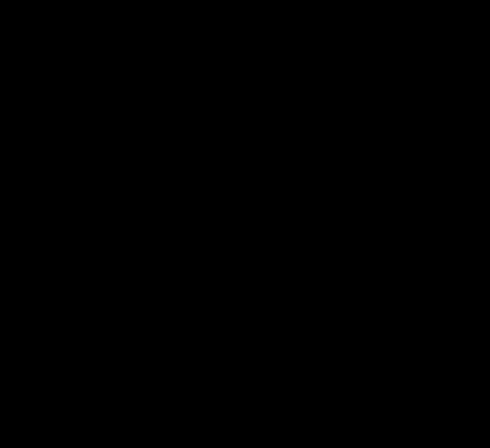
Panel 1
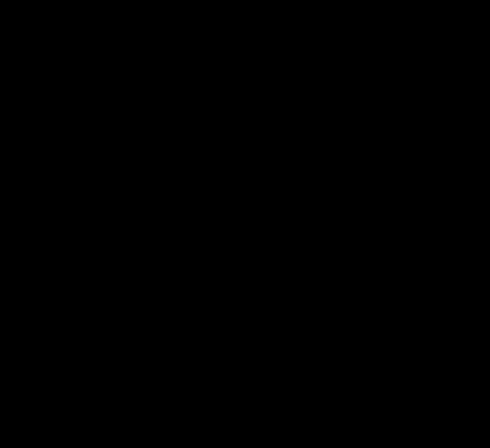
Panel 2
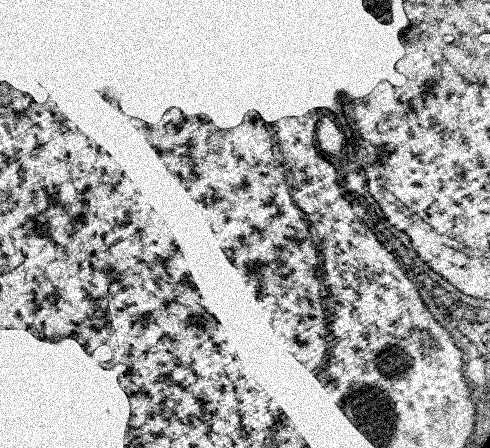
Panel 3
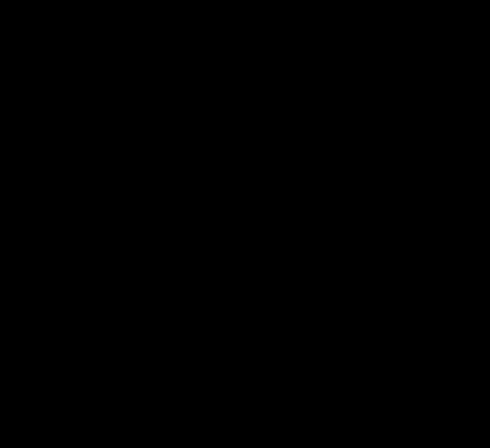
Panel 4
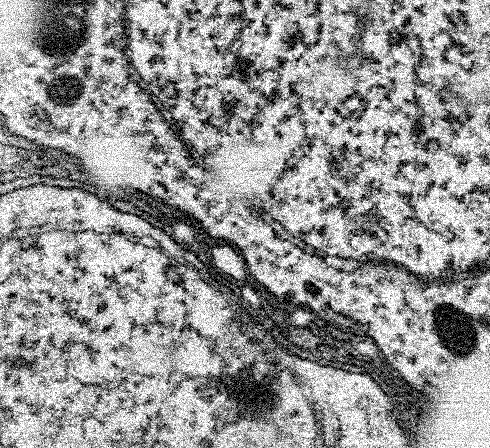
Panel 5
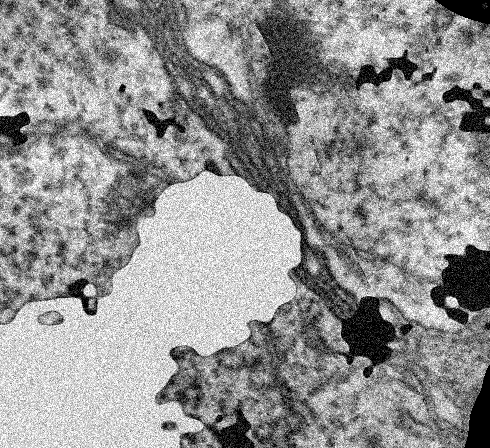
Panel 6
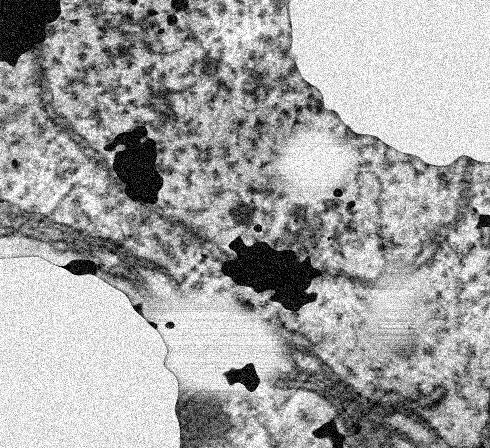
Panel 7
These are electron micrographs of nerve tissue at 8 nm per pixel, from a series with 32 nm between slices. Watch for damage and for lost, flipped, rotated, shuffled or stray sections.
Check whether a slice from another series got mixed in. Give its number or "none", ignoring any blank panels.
none

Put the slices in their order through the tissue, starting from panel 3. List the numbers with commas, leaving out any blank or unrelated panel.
3, 5, 7, 6

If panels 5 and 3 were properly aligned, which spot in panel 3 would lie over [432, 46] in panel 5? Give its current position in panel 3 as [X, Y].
[28, 275]

